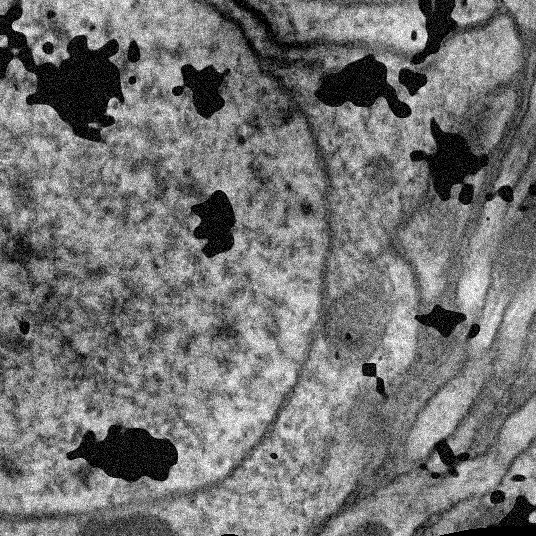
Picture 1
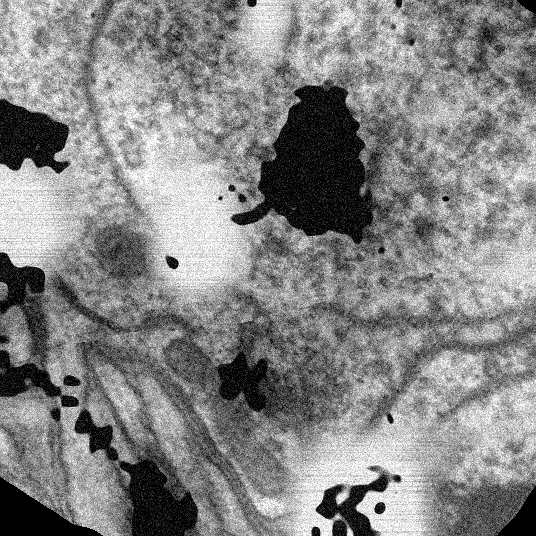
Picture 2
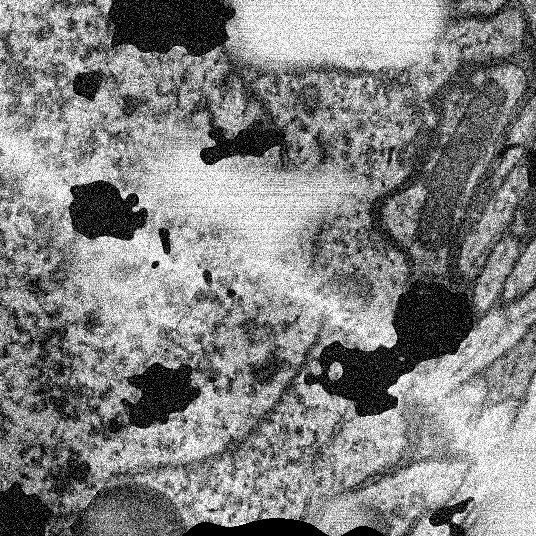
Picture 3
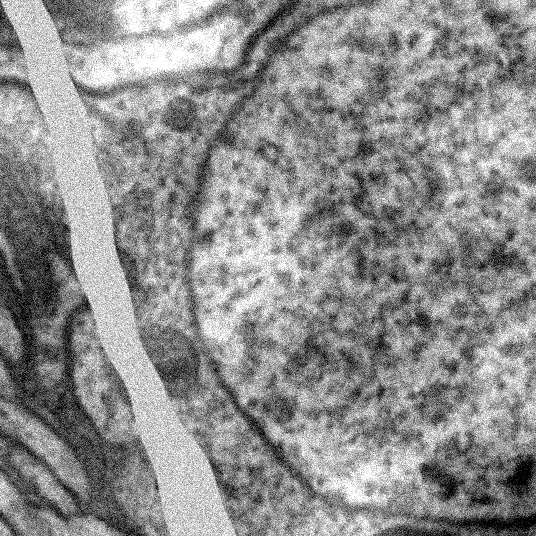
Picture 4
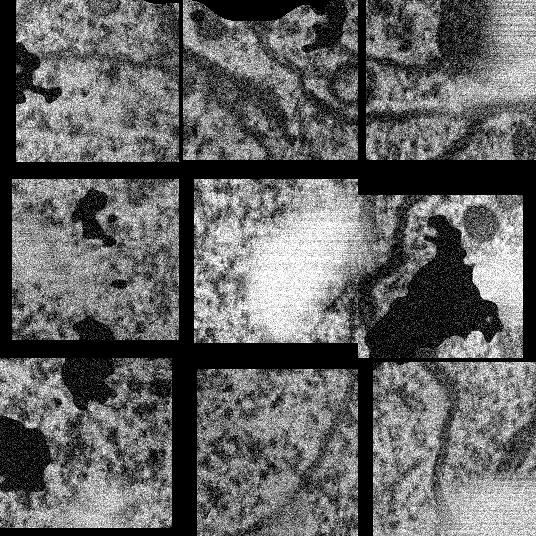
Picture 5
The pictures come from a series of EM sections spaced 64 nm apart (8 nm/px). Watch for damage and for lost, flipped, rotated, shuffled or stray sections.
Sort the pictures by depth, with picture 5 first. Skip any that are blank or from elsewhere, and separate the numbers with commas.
5, 2, 3, 4, 1

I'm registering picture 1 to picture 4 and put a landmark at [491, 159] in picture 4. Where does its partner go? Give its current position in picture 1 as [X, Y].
[17, 151]

